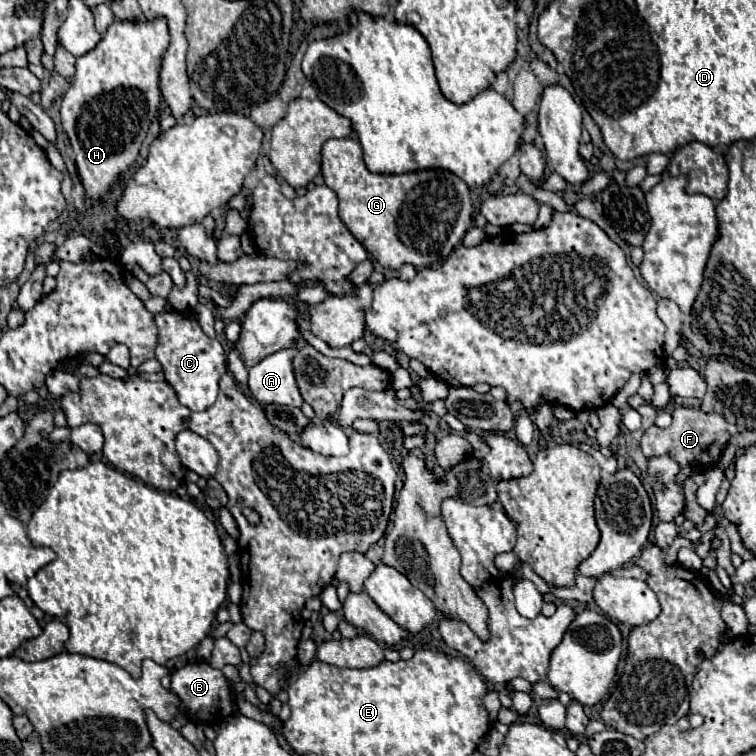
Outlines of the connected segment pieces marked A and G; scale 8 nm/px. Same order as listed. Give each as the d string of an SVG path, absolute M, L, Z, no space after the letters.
M300 339L294 347L290 349L280 349L278 353L272 353L270 357L262 359L258 365L248 369L248 387L252 397L260 405L294 405L302 407L302 397L294 381L292 373L292 357L294 353L306 345L304 339Z
M356 137L328 139L322 147L322 175L330 189L336 191L340 201L340 219L350 233L366 247L366 251L388 269L400 269L404 263L414 265L418 271L430 265L440 265L462 241L472 225L470 191L462 179L450 171L418 171L402 175L370 173L362 161L362 147Z

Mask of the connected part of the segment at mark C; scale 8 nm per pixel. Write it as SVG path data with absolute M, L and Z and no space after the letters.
M162 311L154 315L154 323L158 327L156 359L162 365L166 381L176 391L178 401L192 411L208 409L216 401L218 381L226 373L226 353L220 341L206 337L194 315L186 311Z

